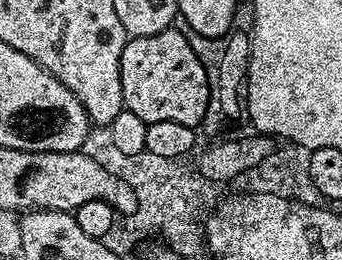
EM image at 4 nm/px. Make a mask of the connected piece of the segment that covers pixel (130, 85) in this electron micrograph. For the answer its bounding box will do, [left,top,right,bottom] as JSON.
[121,26,212,128]

